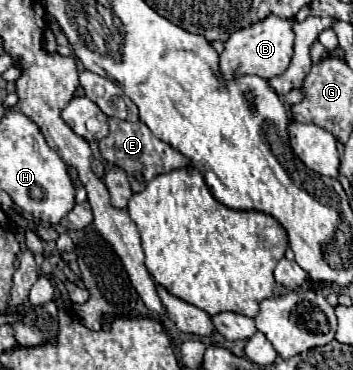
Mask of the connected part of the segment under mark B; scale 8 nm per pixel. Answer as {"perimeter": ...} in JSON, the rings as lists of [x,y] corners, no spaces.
{"perimeter":[[[269,16],[265,18],[265,22],[257,22],[253,26],[241,28],[237,32],[233,32],[229,36],[229,40],[225,42],[225,50],[219,54],[219,72],[223,76],[223,80],[231,82],[237,76],[245,76],[245,74],[255,74],[259,78],[273,78],[279,76],[287,70],[289,60],[293,56],[293,20],[281,20],[277,16]]]}

